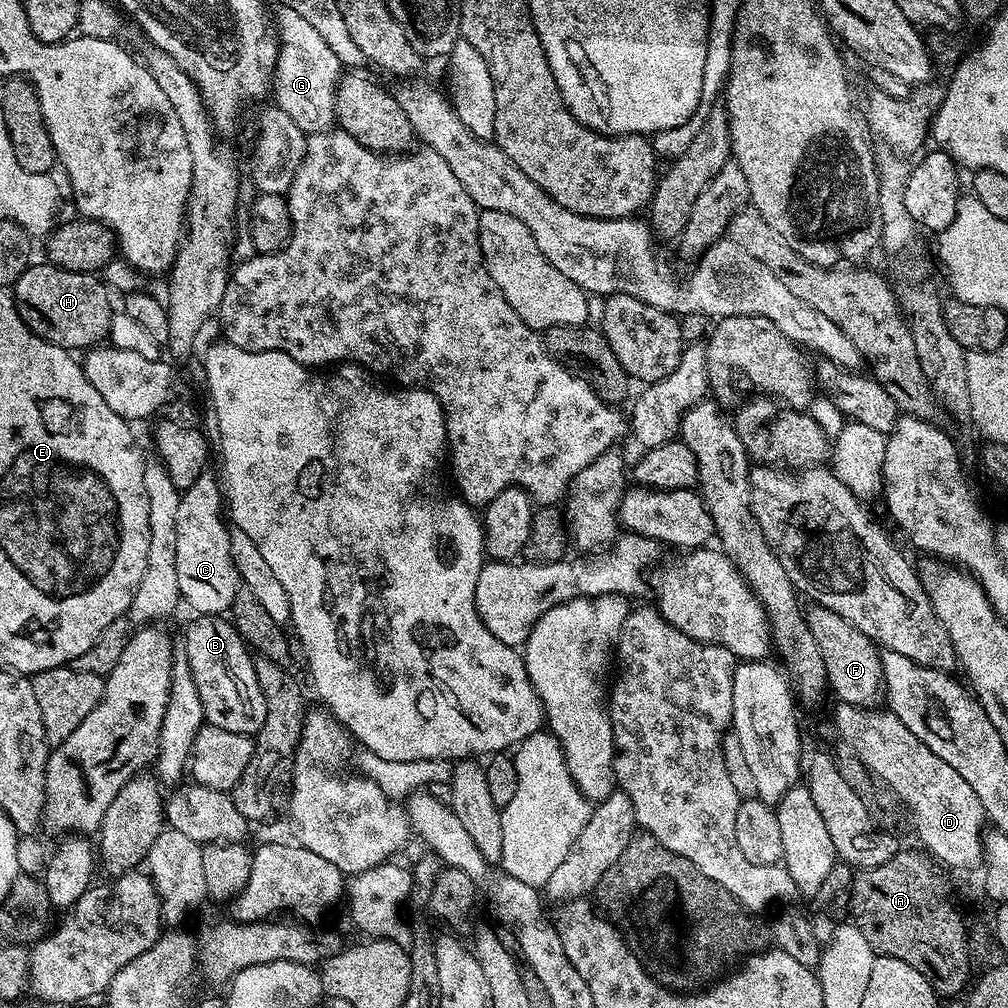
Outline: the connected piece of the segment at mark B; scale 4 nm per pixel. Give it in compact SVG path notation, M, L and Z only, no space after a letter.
M200 614L196 621L182 633L186 658L190 662L190 674L194 674L194 686L198 686L198 698L202 698L202 710L207 723L215 728L230 730L234 734L255 737L262 722L266 722L266 698L262 686L258 686L256 662L244 639L231 619L220 614Z

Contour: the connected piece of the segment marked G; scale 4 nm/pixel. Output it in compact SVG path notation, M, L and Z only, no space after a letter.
M283 6L277 8L276 16L274 12L274 31L278 37L278 47L276 49L276 70L272 74L272 83L270 85L271 95L273 97L276 95L276 100L274 100L275 107L282 109L286 114L290 114L290 118L294 118L294 122L306 134L327 132L336 124L334 98L336 97L336 84L339 82L342 75L342 65L338 58L338 54L334 54L334 50L330 50L330 46L326 46L326 41L322 38L322 34L318 34L318 30L314 30L314 26L310 26L310 22L306 22L306 18L302 18L302 14L298 14L298 10L285 8Z

